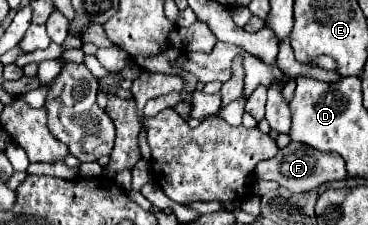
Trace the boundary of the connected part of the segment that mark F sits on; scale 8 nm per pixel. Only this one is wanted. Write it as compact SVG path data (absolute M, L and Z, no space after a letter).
M293 141L287 147L279 149L279 153L273 159L261 161L255 167L257 179L273 179L291 193L305 193L309 189L317 189L321 183L341 181L345 179L345 175L347 175L345 161L339 155L333 155L331 151L329 153L313 151L311 147L305 147L305 143L293 143Z

